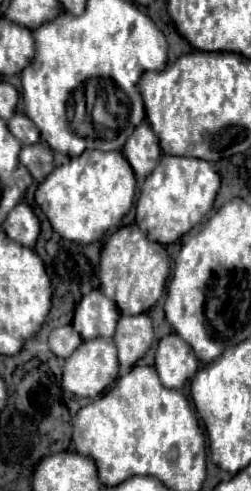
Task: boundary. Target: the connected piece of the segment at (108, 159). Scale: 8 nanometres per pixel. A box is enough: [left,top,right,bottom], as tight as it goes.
[35,149,135,245]

